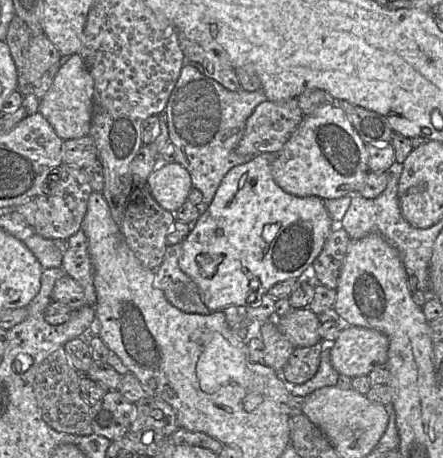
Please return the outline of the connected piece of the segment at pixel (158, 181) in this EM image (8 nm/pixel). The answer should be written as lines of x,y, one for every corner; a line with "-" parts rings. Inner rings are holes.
159,158
159,162
148,176
146,185
162,208
175,213
188,200
193,187
191,177
188,171
175,161
168,163

